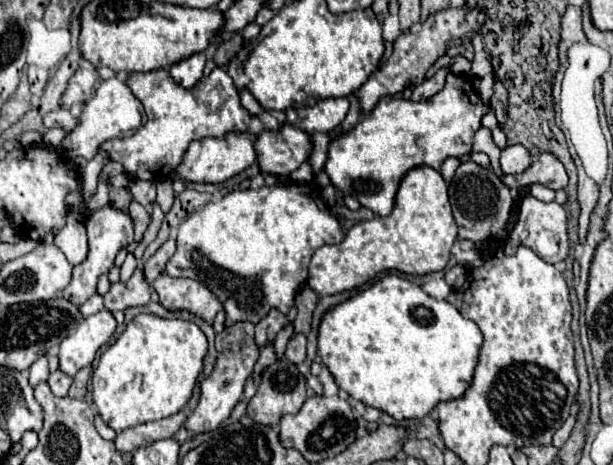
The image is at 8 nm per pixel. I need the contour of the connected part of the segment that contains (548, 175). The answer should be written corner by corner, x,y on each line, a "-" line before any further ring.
541,153
527,171
523,171
519,175
501,175
501,179
505,181
505,185
515,187
515,189
521,189
521,187
527,187
533,183
543,183
543,185
551,187
553,191
567,187
565,167
553,153

